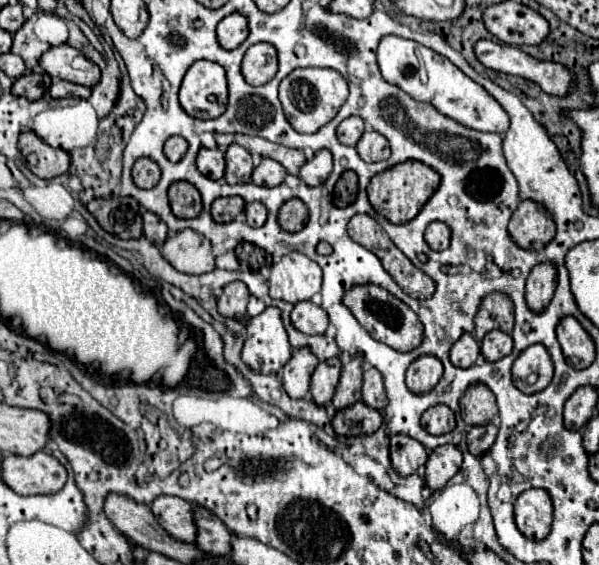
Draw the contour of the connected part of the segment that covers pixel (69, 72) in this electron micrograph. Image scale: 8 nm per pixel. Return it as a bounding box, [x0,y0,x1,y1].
[40,45,100,87]

